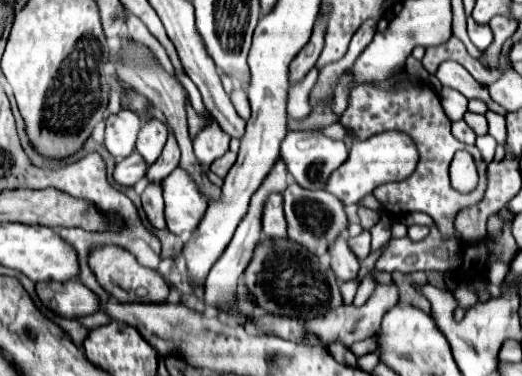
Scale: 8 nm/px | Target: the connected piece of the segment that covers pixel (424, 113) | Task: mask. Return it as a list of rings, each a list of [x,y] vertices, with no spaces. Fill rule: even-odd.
[[[359,85],[351,91],[349,105],[347,105],[345,113],[341,115],[341,123],[347,129],[351,129],[349,133],[355,139],[369,139],[373,133],[383,133],[383,131],[391,131],[391,129],[403,131],[413,137],[413,141],[419,149],[419,155],[421,155],[419,165],[413,171],[413,175],[409,175],[407,179],[403,179],[399,183],[379,185],[373,191],[373,195],[381,201],[381,205],[387,211],[391,211],[395,215],[409,213],[409,211],[423,211],[423,213],[431,215],[431,219],[437,223],[439,231],[445,237],[449,237],[449,235],[455,235],[455,231],[453,231],[455,215],[461,209],[471,207],[483,199],[483,191],[487,187],[487,167],[483,167],[479,149],[463,145],[451,135],[451,121],[443,113],[439,97],[435,95],[433,89],[407,87],[407,89],[399,89],[399,91],[381,91],[379,87]],[[459,149],[465,149],[473,155],[479,174],[479,184],[467,195],[455,191],[449,181],[449,163],[451,163],[455,151],[459,151]]]

